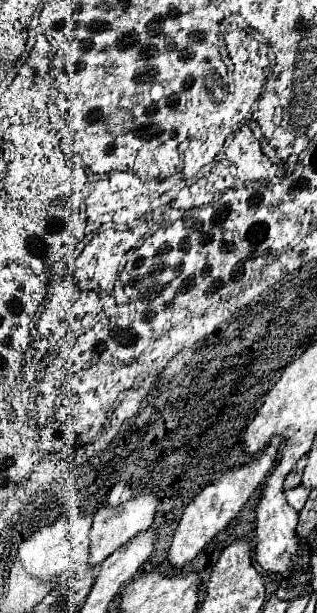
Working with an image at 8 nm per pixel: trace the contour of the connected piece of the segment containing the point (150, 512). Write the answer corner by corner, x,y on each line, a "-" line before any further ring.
143,492
143,494
127,500
121,506
97,510
93,528
91,528
91,562
95,566
99,566
109,554
113,554
117,548
121,548
133,536
137,536
139,532
145,532
153,524
153,518
157,514
157,504
159,504
159,498
153,492

